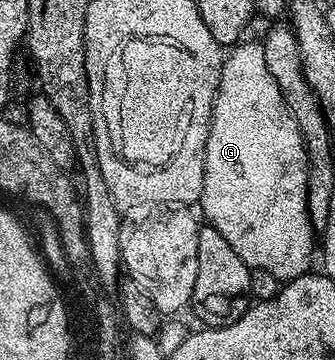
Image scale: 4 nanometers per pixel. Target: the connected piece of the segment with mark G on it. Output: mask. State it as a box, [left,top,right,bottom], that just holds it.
[198,40,312,282]

